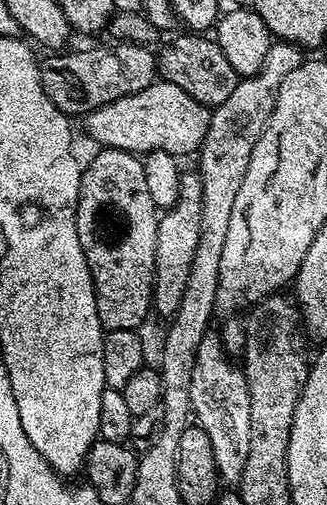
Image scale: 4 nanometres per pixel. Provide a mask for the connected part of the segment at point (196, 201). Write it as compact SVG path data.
M186 171L182 175L180 199L171 209L158 218L156 231L156 259L154 260L153 308L166 315L173 315L186 290L192 267L192 255L196 255L196 243L200 239L200 215L202 214L202 184L197 172Z

